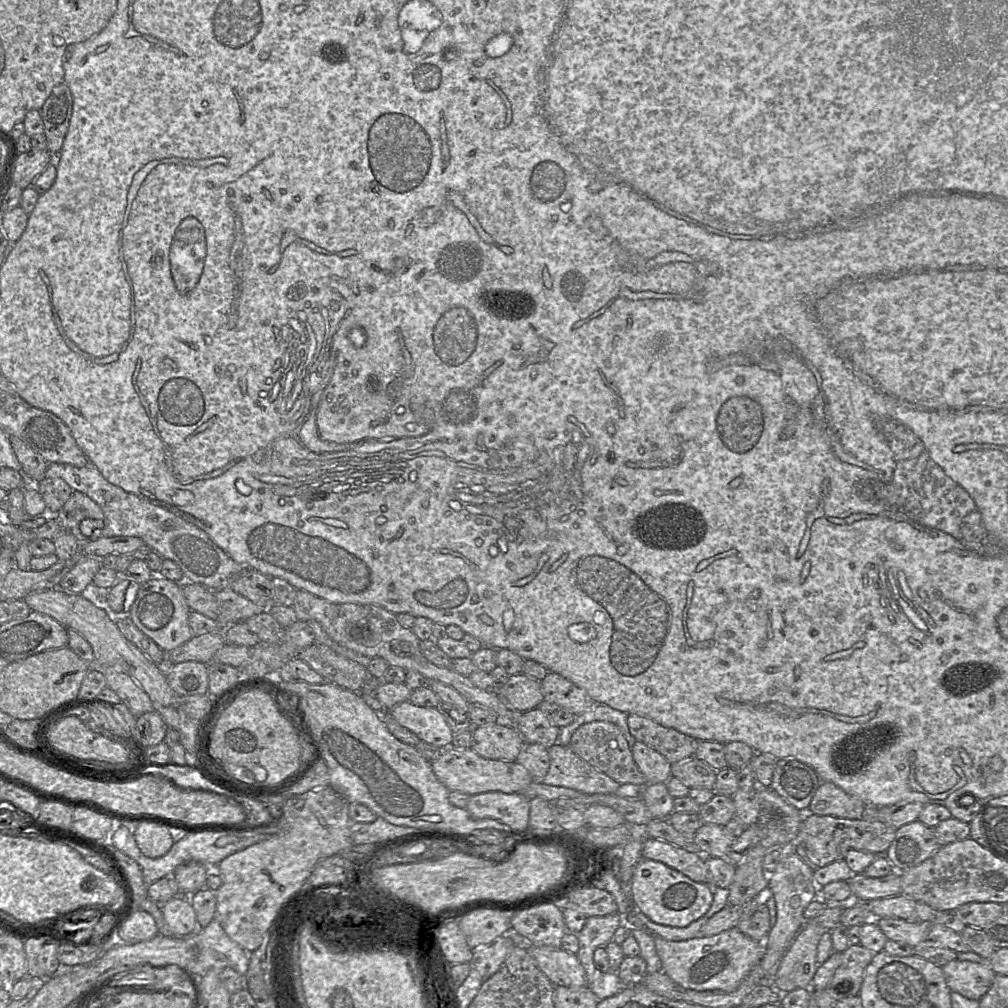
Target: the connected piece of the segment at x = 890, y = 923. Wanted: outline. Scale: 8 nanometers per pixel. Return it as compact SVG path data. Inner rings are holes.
M878 918L876 923L888 939L911 947L928 939L929 924L911 923L898 918Z

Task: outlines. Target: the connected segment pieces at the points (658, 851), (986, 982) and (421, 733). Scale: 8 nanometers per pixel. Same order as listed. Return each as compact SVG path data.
M648 837L642 847L642 859L660 861L691 880L708 884L706 857L694 850Z
M953 960L942 967L944 977L951 992L980 1000L992 985L996 973L989 964L967 960Z
M407 700L386 711L420 740L438 747L451 747L454 733L439 707L420 707Z

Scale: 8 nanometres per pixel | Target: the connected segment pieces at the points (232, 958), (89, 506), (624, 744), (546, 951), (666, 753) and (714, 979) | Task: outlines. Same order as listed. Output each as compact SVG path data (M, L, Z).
M215 917L208 926L199 928L193 935L179 936L186 940L193 940L197 947L197 957L187 968L193 973L205 969L223 970L222 966L229 964L232 969L248 970L249 954L239 944L225 933L221 923Z
M73 490L69 499L59 510L58 520L66 531L75 536L78 542L86 543L91 536L85 536L79 529L83 519L104 520L104 514L99 505L82 492Z
M592 721L581 725L572 735L570 744L572 751L581 759L611 779L621 784L648 785L638 769L632 750L619 727L607 721Z
M532 945L527 951L554 986L586 986L585 970L576 954L553 946Z
M629 714L627 723L637 741L662 754L670 764L693 757L699 741L702 741L638 714Z
M737 928L683 941L655 937L654 942L664 973L679 986L694 991L736 990L746 975L760 963L764 951L764 942L751 939Z

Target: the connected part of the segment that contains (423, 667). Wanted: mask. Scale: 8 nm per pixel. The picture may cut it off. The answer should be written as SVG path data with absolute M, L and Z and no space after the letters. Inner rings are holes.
M296 590L295 601L292 608L296 613L298 621L318 622L334 642L369 658L384 658L390 666L401 667L405 671L415 670L427 677L429 680L438 680L443 682L457 690L470 704L479 705L496 714L500 721L513 724L515 716L520 714L517 711L512 711L497 693L490 693L476 687L470 681L468 676L461 675L450 668L439 667L426 659L420 648L421 641L417 638L412 629L402 626L398 622L396 614L381 606L355 603L332 603L313 595L308 591Z

